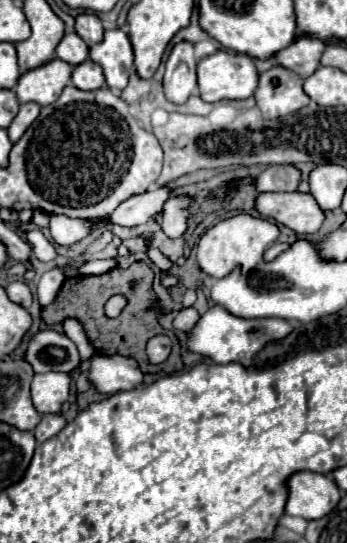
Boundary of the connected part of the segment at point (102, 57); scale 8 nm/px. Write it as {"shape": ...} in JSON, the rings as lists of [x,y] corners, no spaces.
{"shape":[[[110,29],[104,41],[90,47],[90,59],[104,69],[108,87],[124,89],[134,71],[134,53],[124,29]]]}

